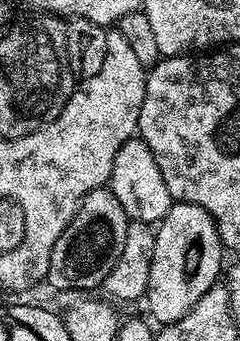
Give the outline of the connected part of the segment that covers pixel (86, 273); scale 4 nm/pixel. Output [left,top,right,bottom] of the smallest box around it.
[48,188,131,292]

